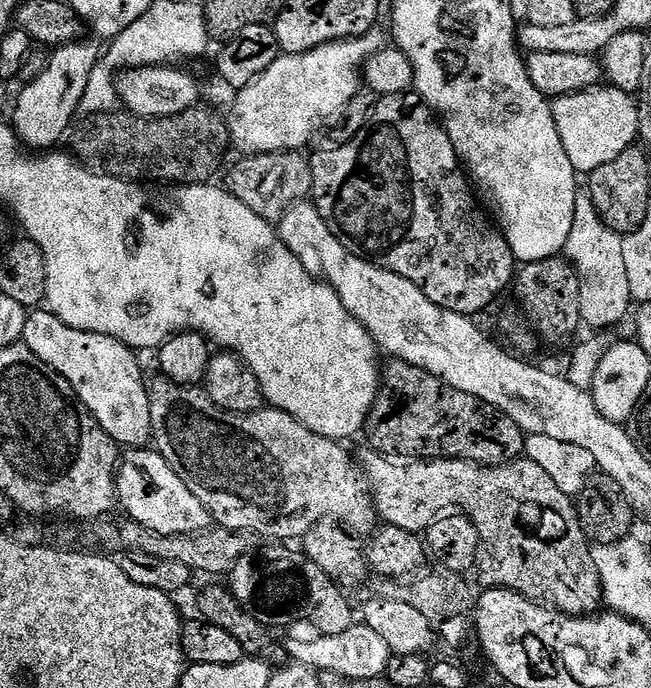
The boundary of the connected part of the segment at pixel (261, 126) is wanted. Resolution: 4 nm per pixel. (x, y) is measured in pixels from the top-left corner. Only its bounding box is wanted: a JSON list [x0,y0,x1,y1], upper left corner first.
[230,42,370,153]

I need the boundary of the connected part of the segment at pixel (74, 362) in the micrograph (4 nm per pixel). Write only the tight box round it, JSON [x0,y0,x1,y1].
[23,310,152,446]

